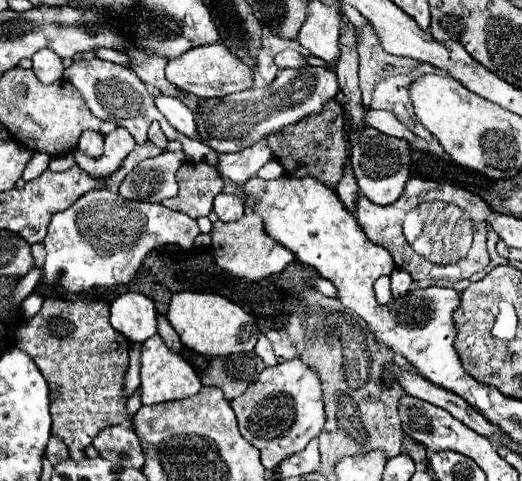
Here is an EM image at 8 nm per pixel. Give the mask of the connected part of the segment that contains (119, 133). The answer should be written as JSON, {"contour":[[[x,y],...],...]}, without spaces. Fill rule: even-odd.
{"contour":[[[119,127],[119,129],[111,131],[111,133],[107,133],[103,155],[89,157],[89,155],[79,153],[79,149],[75,149],[75,161],[89,175],[103,177],[103,175],[111,175],[111,171],[119,169],[119,163],[123,163],[123,159],[127,157],[127,153],[133,151],[133,147],[135,147],[133,135],[127,129]]]}

